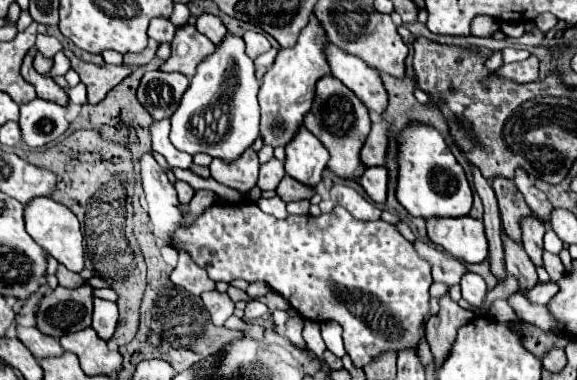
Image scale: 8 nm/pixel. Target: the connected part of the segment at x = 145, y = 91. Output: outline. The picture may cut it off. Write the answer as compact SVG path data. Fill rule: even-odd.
M161 70L147 72L139 84L137 98L155 120L163 120L171 118L177 110L187 86L189 78L183 74L167 74Z

